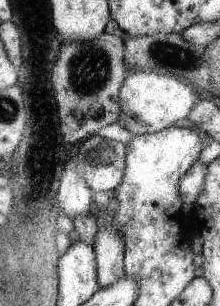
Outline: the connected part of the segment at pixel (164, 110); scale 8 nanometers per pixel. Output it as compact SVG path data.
M145 71L133 73L128 75L120 89L117 103L121 111L114 123L137 136L159 132L176 121L189 118L189 113L193 112L193 107L199 101L203 101L203 95L193 85L179 81L174 75L159 75L154 72L145 73Z

